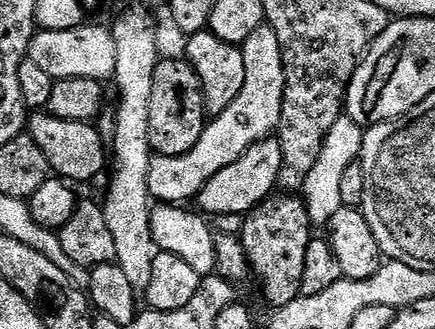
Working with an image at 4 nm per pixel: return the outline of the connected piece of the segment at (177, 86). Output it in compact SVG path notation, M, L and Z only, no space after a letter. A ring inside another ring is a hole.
M161 57L154 68L154 89L150 95L150 144L157 155L182 156L198 144L210 115L198 72L183 57Z

